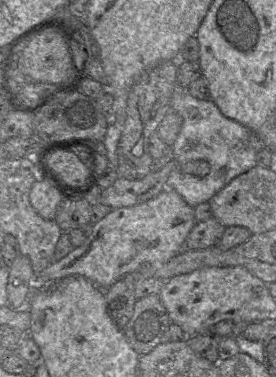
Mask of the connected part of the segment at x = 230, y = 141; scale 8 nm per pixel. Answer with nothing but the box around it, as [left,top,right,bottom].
[167,86,258,207]

